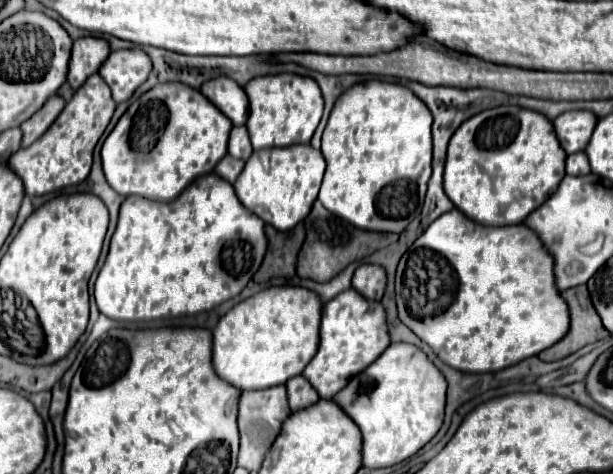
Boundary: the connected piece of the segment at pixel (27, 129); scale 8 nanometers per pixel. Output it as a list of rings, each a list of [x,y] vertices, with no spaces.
[[[52,95],[30,119],[26,119],[20,125],[20,129],[24,133],[22,147],[32,145],[42,133],[46,133],[46,129],[54,123],[54,119],[60,115],[60,111],[64,109],[64,105],[66,105],[66,101],[60,95]]]

